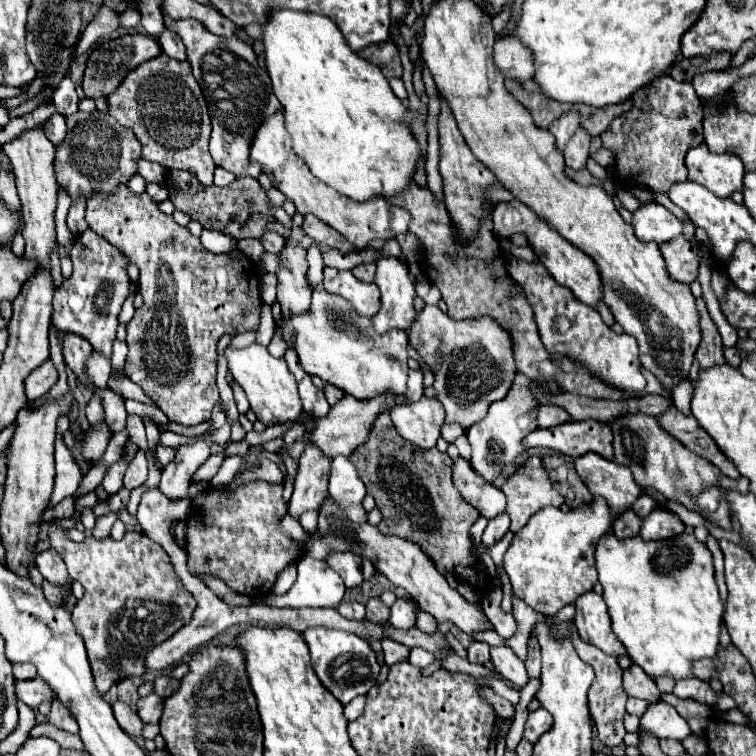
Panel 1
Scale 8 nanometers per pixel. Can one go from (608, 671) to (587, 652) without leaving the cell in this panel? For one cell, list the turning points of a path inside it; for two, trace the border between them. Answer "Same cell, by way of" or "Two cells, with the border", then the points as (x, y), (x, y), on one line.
Same cell, by way of (599, 654)

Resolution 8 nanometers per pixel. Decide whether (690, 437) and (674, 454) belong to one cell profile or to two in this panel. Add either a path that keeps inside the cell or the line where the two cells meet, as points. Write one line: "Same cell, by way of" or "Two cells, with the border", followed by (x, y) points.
Two cells, with the border (661, 428), (666, 433), (669, 433), (669, 436), (678, 440), (679, 444), (684, 445), (686, 449), (707, 460)

